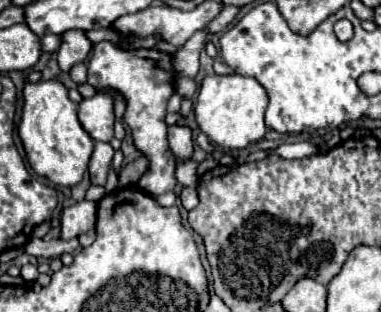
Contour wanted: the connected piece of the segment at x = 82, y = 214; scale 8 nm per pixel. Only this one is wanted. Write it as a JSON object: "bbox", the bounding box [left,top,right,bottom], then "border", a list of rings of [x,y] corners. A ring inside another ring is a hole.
{"bbox":[61,201,97,239],"border":[[[81,201],[67,209],[61,215],[61,239],[73,239],[81,233],[87,233],[95,227],[97,221],[97,203],[95,201]]]}

